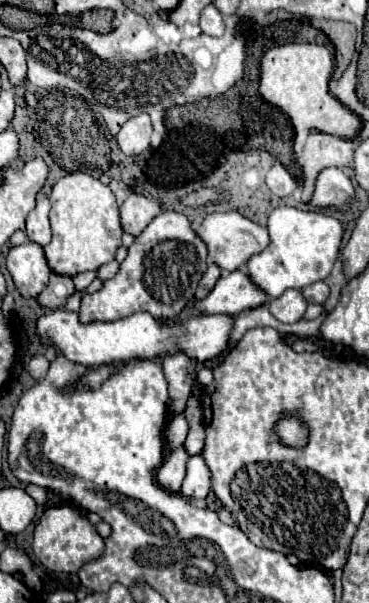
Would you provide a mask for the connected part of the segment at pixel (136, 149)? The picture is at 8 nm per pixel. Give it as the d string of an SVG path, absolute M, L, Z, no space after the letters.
M147 114L133 116L121 126L117 134L117 144L123 150L123 154L141 154L149 148L151 132L153 128Z

